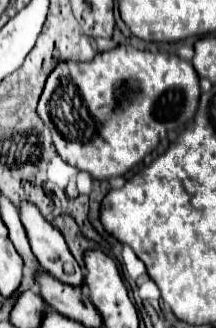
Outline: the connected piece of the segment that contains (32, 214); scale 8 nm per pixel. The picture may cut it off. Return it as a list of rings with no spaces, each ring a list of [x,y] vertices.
[[[22,203],[20,217],[42,269],[66,285],[84,285],[84,273],[72,257],[62,233],[54,225],[50,225],[32,203]]]

